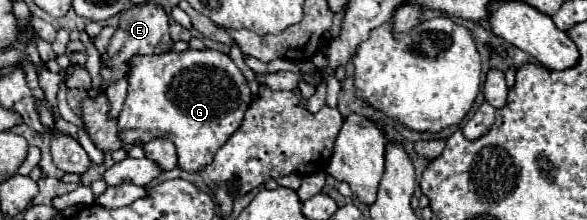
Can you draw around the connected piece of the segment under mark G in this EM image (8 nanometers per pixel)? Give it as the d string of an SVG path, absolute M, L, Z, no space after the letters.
M184 50L162 56L134 56L132 72L128 76L128 96L118 116L118 130L124 144L136 140L148 142L152 138L166 138L178 150L178 166L186 172L198 172L214 160L218 148L240 128L244 112L252 102L248 82L230 56L218 50Z

